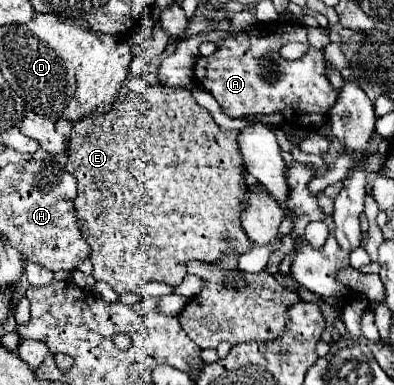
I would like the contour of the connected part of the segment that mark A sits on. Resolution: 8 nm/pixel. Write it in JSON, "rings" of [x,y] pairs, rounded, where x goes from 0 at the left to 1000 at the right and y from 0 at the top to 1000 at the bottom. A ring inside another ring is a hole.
{"rings":[[[701,52],[695,57],[655,57],[629,78],[609,78],[548,109],[548,135],[533,145],[508,145],[492,171],[492,197],[503,218],[533,239],[548,265],[563,275],[569,296],[584,306],[614,306],[624,296],[695,296],[711,291],[721,312],[746,312],[746,327],[761,322],[772,332],[807,332],[827,322],[832,286],[843,286],[858,239],[832,213],[822,192],[822,140],[812,130],[787,125],[756,156],[721,156],[711,145],[711,125],[731,109],[782,109],[777,73],[756,57]],[[675,145],[706,166],[701,213],[680,213],[670,203],[670,182],[660,151]]]}

